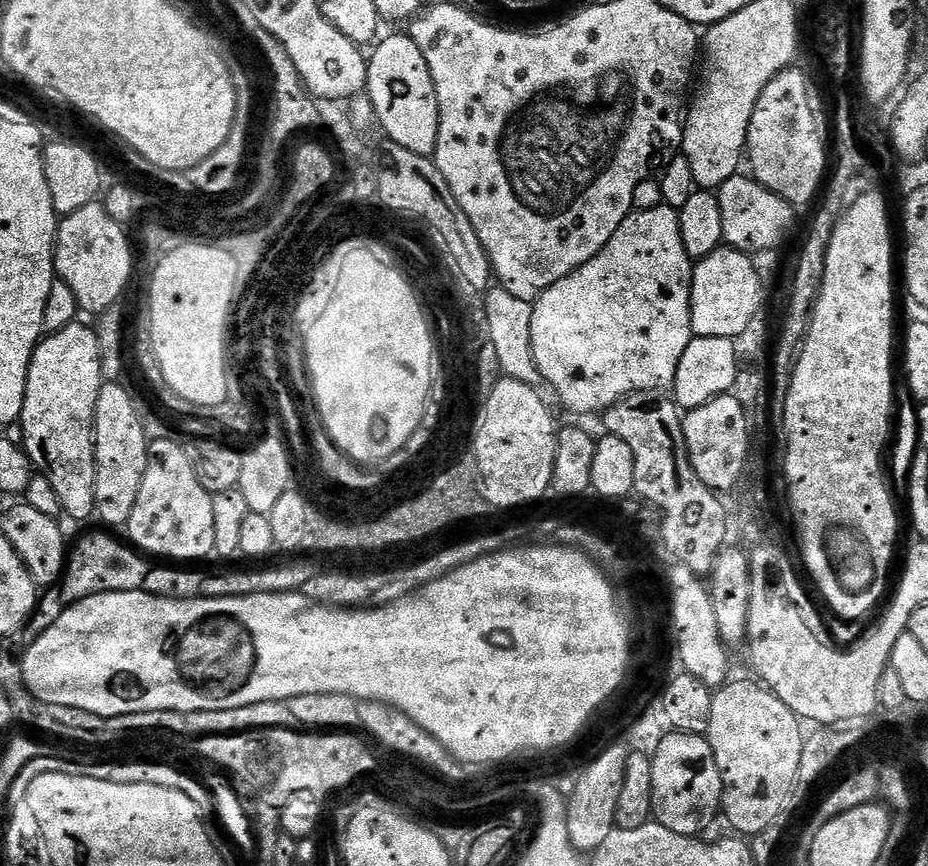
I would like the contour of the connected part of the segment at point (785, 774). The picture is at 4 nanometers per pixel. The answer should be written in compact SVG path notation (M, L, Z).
M735 680L715 689L706 738L710 742L710 750L714 750L714 762L718 762L724 787L723 819L728 819L729 826L736 831L733 833L751 838L766 830L766 826L770 826L770 822L774 822L778 814L784 811L784 803L791 796L792 787L797 784L806 732L800 729L800 717L794 715L790 706L786 706L786 702L779 700L763 683Z

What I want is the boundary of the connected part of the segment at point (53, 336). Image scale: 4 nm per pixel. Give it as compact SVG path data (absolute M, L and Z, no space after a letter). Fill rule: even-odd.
M77 322L66 326L62 330L45 335L40 343L36 345L32 361L30 362L30 370L28 371L28 381L26 382L26 398L24 399L24 409L19 418L19 425L24 432L23 449L27 452L29 458L32 459L33 465L47 478L50 486L54 486L54 494L58 494L58 502L60 503L60 511L66 517L72 520L88 520L96 516L96 442L90 438L90 429L93 427L96 419L96 407L98 406L98 394L100 393L100 385L105 383L102 374L102 366L100 365L100 347L98 346L98 338L95 331L91 327L88 328L83 322Z

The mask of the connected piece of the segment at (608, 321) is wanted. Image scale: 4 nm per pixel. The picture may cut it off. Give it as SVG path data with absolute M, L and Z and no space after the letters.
M661 206L654 210L629 212L627 218L614 230L614 238L602 246L602 250L590 262L586 262L578 270L574 270L562 282L554 282L550 290L546 290L532 305L533 322L530 327L533 360L545 385L556 391L556 396L572 412L603 413L612 404L617 404L625 396L635 392L654 392L671 389L674 378L678 374L678 362L682 354L686 354L686 346L694 339L692 331L692 270L694 262L686 254L686 246L682 246L682 230L680 214L675 208Z

